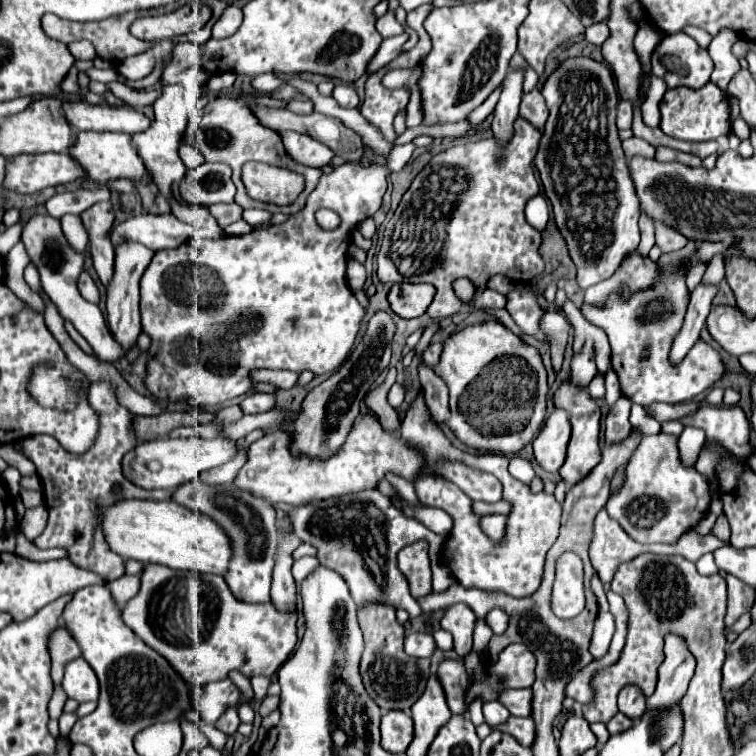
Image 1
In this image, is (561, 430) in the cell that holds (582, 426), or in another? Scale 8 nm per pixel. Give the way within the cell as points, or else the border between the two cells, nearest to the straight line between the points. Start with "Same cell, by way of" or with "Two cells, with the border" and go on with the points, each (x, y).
Two cells, with the border (556, 408), (564, 409), (568, 413), (572, 429), (566, 459), (563, 463), (563, 466), (559, 469), (557, 475)

